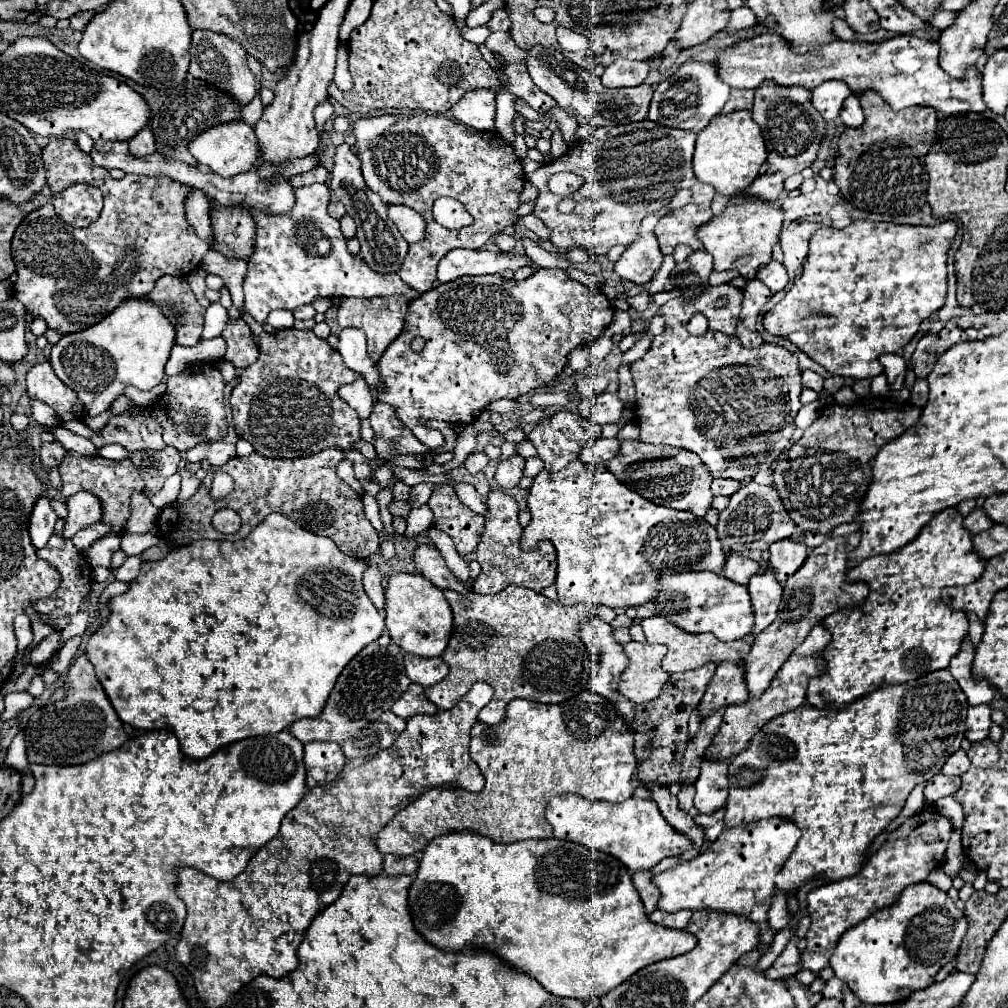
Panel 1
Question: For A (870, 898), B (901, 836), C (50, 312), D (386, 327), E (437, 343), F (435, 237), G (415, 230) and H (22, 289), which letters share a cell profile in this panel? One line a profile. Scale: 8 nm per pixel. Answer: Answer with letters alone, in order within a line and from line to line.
A B
C H
D
E
F
G

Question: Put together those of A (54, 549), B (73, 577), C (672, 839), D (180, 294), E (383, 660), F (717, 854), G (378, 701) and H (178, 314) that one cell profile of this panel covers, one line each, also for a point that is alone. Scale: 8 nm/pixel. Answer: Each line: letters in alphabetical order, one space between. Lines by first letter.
A B
C
D H
E G
F

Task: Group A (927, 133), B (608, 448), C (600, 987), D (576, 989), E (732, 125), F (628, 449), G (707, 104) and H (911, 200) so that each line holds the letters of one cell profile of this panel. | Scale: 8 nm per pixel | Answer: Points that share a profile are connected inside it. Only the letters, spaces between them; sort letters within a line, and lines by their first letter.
A H
B
C D
E
F
G

